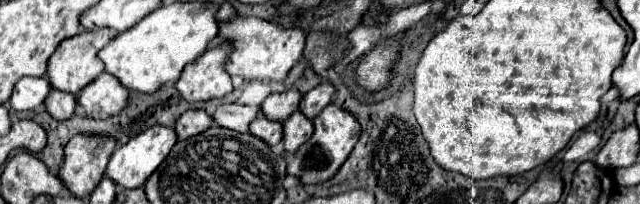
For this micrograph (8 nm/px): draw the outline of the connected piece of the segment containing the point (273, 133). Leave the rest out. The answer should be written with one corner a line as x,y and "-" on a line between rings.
258,116
252,124
250,124
250,130
248,130
252,136
260,138
262,142
266,142
268,146
274,146
282,140
282,124
278,122
270,122
262,116

